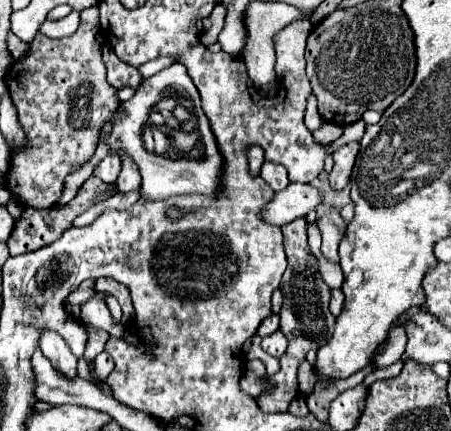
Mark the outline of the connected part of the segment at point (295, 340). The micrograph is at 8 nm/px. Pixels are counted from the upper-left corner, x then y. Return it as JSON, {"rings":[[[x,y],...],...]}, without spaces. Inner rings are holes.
{"rings":[[[297,218],[291,224],[285,224],[283,228],[283,246],[289,260],[289,266],[283,274],[281,292],[285,296],[283,310],[281,310],[281,332],[289,340],[287,352],[281,356],[281,370],[275,376],[269,376],[269,382],[273,384],[269,394],[263,394],[257,398],[257,404],[263,412],[287,412],[289,402],[299,394],[297,388],[297,366],[305,360],[305,354],[311,348],[319,348],[325,344],[333,334],[335,316],[329,312],[329,298],[331,288],[321,280],[321,274],[317,270],[317,260],[309,252],[307,246],[307,222],[305,218]]]}

